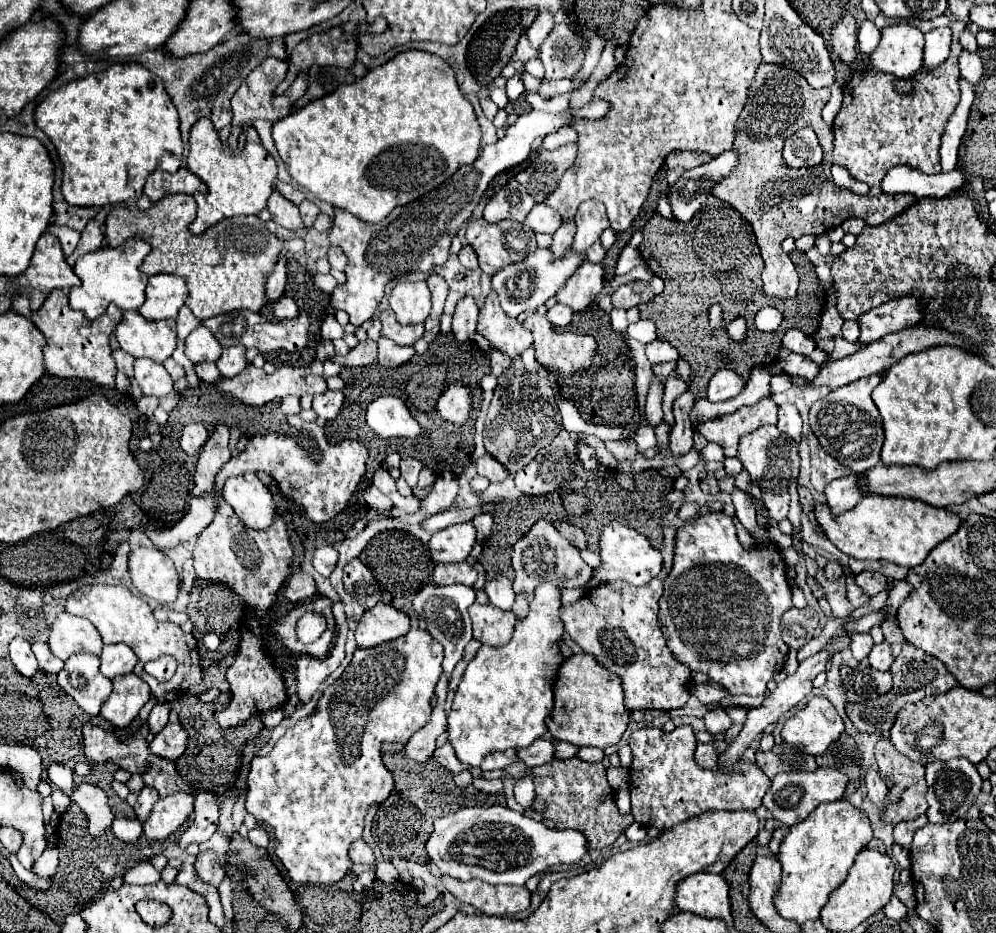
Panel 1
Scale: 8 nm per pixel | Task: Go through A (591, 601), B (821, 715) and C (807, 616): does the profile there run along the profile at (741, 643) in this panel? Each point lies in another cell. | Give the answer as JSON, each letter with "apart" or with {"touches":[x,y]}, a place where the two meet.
{"A":{"touches":[664,635]},"B":"apart","C":{"touches":[780,628]}}

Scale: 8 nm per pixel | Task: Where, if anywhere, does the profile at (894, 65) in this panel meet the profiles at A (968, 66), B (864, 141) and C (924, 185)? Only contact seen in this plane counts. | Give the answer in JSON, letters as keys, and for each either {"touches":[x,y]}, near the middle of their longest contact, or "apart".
{"A":"apart","B":{"touches":[883,73]},"C":"apart"}

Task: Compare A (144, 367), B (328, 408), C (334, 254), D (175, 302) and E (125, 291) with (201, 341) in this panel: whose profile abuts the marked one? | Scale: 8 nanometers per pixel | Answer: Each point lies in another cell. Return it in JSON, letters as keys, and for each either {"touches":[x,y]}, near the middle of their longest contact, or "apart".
{"A":"apart","B":"apart","C":"apart","D":"apart","E":"apart"}

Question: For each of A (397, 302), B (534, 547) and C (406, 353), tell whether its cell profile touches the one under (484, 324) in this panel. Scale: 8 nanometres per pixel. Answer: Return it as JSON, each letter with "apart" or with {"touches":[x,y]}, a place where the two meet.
{"A":"apart","B":"apart","C":"apart"}

